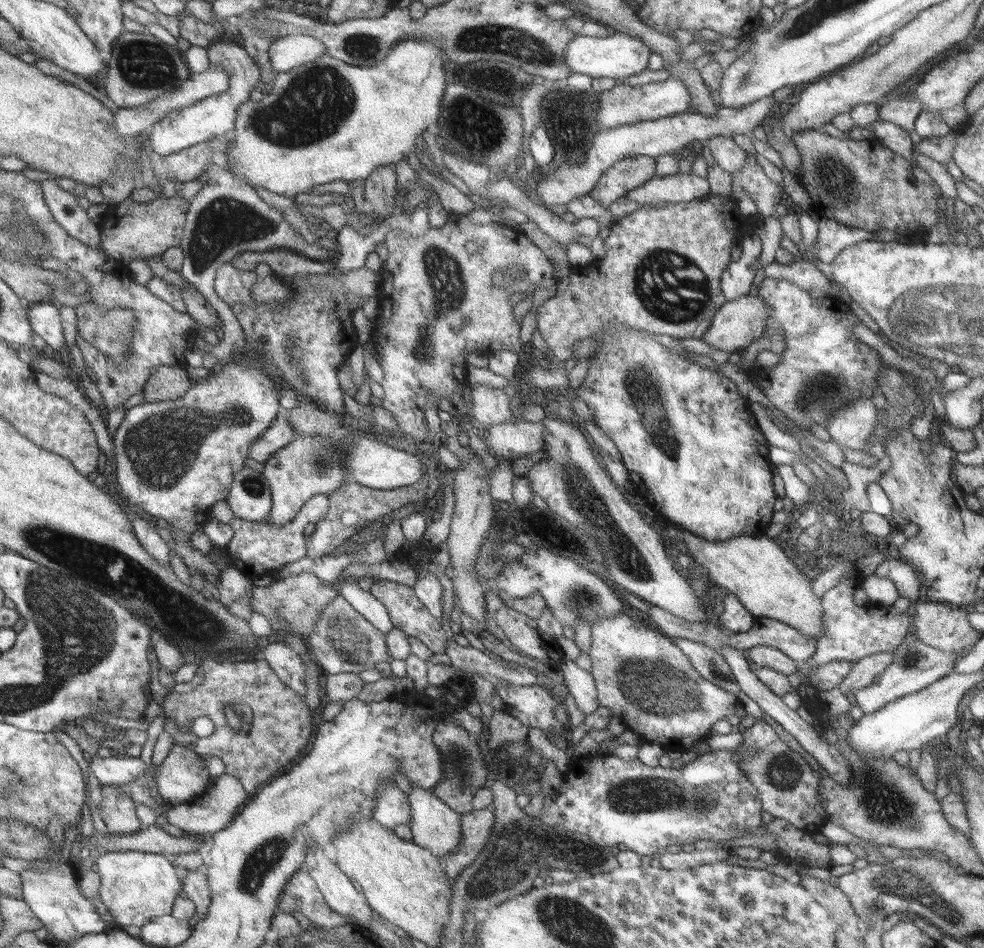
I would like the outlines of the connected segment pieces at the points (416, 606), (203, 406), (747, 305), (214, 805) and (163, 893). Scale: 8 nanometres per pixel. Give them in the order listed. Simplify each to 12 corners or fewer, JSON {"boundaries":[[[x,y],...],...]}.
{"boundaries":[[[375,579],[370,594],[394,628],[445,654],[448,634],[404,583]],[[220,364],[172,401],[134,406],[113,435],[120,494],[194,546],[285,389]],[[758,295],[728,300],[701,338],[724,352],[764,336],[769,306]],[[224,773],[170,824],[202,837],[224,830],[251,795]],[[161,854],[96,860],[114,922],[142,928],[170,915],[183,890]]]}

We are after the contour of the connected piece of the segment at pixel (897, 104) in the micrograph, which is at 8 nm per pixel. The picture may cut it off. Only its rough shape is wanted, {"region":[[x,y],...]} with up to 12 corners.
{"region":[[913,96],[888,101],[878,109],[881,121],[899,125],[916,141],[921,102]]}

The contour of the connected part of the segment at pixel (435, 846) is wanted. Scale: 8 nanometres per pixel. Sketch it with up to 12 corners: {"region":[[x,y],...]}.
{"region":[[411,787],[411,841],[438,859],[463,842],[462,815]]}

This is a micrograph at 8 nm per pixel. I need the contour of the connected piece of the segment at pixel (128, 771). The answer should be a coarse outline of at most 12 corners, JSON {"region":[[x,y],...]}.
{"region":[[91,756],[101,785],[124,786],[142,776],[140,757]]}

